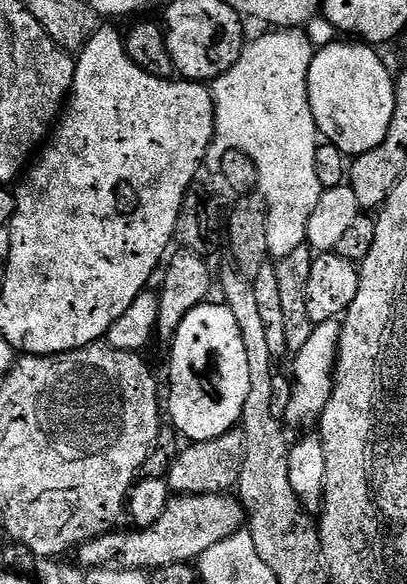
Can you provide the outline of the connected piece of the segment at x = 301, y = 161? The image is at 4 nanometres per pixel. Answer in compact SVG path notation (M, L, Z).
M278 29L268 31L257 40L248 41L237 62L223 76L216 78L210 85L211 95L215 98L215 134L204 160L206 171L217 174L221 158L229 150L247 152L259 171L259 187L262 203L267 214L267 237L269 253L278 258L293 254L293 250L307 244L309 214L323 193L321 182L317 178L317 150L320 141L312 108L308 100L308 70L315 53L310 38L302 29Z

